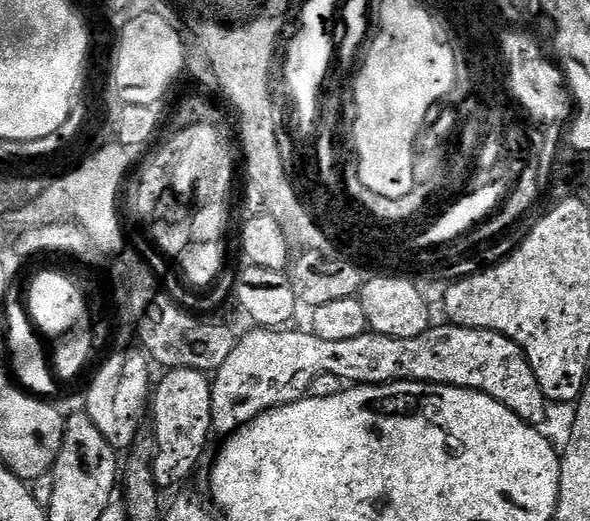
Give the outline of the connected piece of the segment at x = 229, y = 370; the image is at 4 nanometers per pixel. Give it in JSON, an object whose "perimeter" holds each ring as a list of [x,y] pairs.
{"perimeter":[[[445,324],[431,325],[420,336],[412,340],[396,340],[367,332],[356,336],[356,340],[320,340],[320,336],[294,328],[250,328],[246,335],[235,341],[228,360],[213,371],[210,391],[212,392],[212,420],[215,435],[229,436],[234,431],[247,426],[253,418],[259,418],[266,410],[287,406],[307,397],[312,380],[321,374],[340,376],[343,383],[360,386],[383,386],[386,382],[435,382],[441,386],[455,386],[461,390],[475,390],[492,396],[500,404],[508,407],[532,426],[541,427],[546,418],[548,403],[526,354],[508,336],[491,330],[469,330],[466,326]]]}

